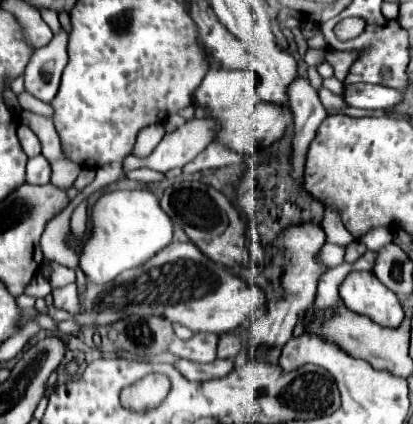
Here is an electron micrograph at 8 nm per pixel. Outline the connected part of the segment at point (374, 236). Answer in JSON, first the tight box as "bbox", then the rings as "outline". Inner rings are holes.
{"bbox":[361,229,393,251],"outline":[[[373,229],[367,235],[363,235],[361,241],[367,245],[367,249],[377,251],[377,249],[381,249],[393,241],[393,233],[389,229]]]}

